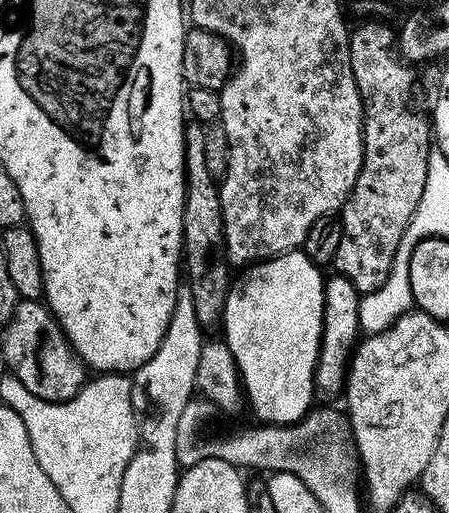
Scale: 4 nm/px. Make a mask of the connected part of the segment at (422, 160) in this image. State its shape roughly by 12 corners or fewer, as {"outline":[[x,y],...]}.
{"outline":[[362,19],[360,175],[332,269],[384,286],[428,179],[432,121],[395,26]]}

